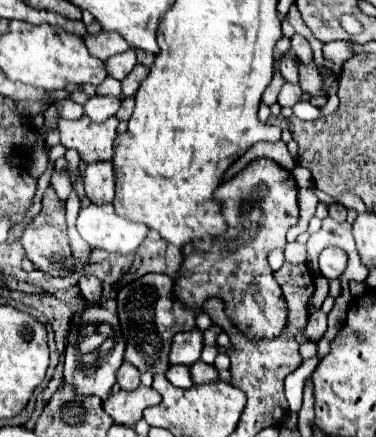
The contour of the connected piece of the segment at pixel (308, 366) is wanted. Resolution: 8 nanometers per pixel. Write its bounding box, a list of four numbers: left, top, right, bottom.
[286,357,318,413]

